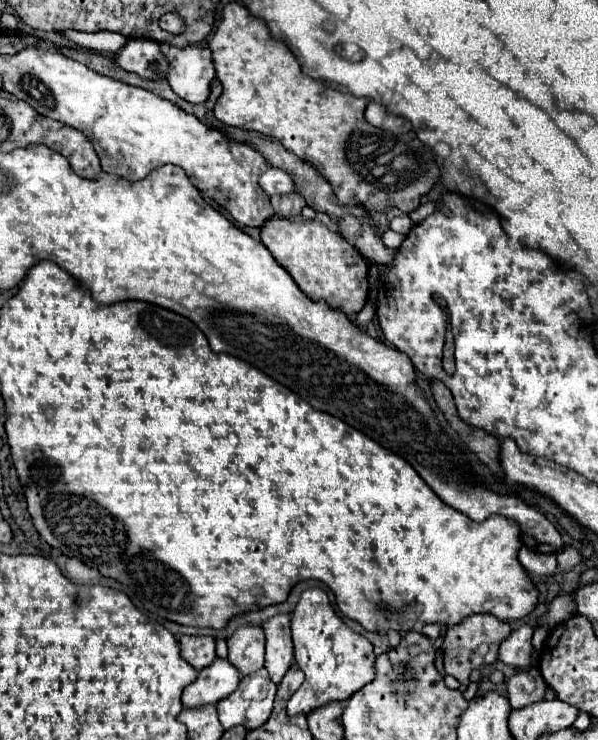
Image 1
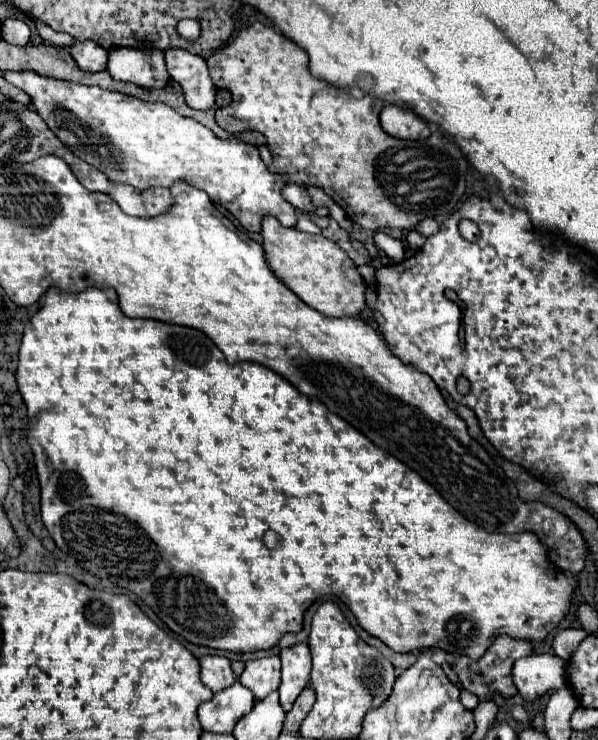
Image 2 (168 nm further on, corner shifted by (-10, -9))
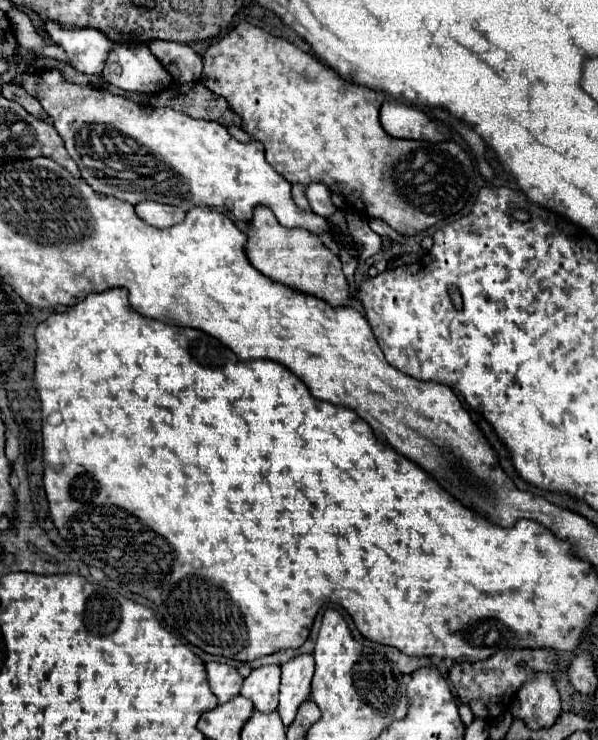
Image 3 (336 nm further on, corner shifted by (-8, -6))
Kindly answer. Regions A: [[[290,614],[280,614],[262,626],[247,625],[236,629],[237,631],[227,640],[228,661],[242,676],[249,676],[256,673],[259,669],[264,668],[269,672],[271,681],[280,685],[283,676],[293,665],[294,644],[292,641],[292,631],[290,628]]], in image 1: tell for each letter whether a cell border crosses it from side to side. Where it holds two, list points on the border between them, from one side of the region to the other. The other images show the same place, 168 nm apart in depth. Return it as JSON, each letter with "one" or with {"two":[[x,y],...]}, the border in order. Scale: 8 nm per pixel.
{"A":{"two":[[262,626],[265,637],[264,667]]}}

